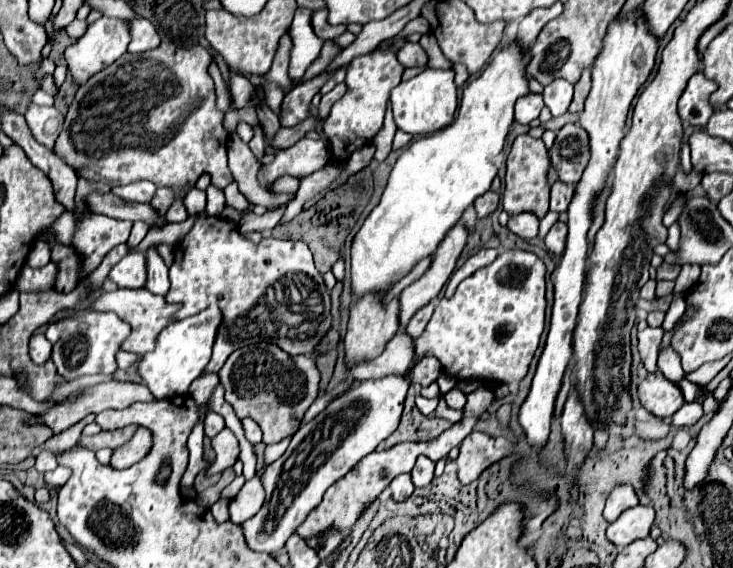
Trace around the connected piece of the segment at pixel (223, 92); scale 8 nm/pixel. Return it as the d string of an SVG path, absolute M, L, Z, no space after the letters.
M216 63L210 65L210 73L212 73L212 79L214 79L214 83L216 83L216 105L218 105L218 109L220 109L222 113L226 113L226 111L232 109L230 91L228 91L226 81L224 81L224 77L222 77L222 73L220 73L220 69L218 69Z

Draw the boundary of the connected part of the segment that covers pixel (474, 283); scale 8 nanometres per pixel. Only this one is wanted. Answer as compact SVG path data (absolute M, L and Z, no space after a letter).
M510 249L490 265L466 277L452 299L442 299L426 331L416 339L416 353L436 357L444 371L458 381L478 379L488 383L518 385L544 329L546 267L530 251Z

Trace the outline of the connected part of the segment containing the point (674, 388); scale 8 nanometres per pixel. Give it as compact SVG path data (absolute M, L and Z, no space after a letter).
M660 371L650 373L640 385L638 395L642 407L652 411L658 417L670 417L684 405L684 395L678 383L668 381Z

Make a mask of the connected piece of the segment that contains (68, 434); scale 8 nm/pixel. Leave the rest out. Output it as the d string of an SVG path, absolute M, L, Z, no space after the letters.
M94 414L87 415L85 418L74 424L72 427L59 434L54 435L43 445L34 449L31 453L31 456L37 457L38 453L44 450L52 451L52 453L57 455L58 453L65 451L66 449L70 449L70 447L73 447L79 440L84 427L87 424L94 422L94 420Z

